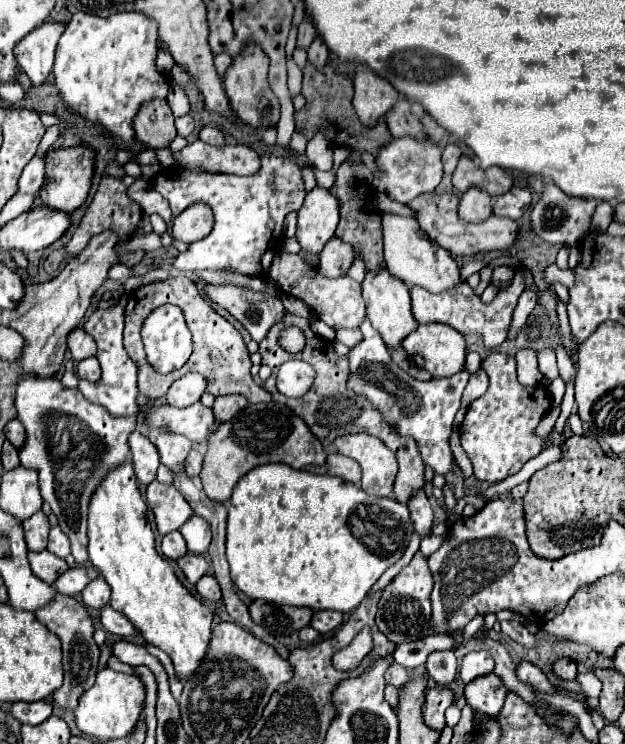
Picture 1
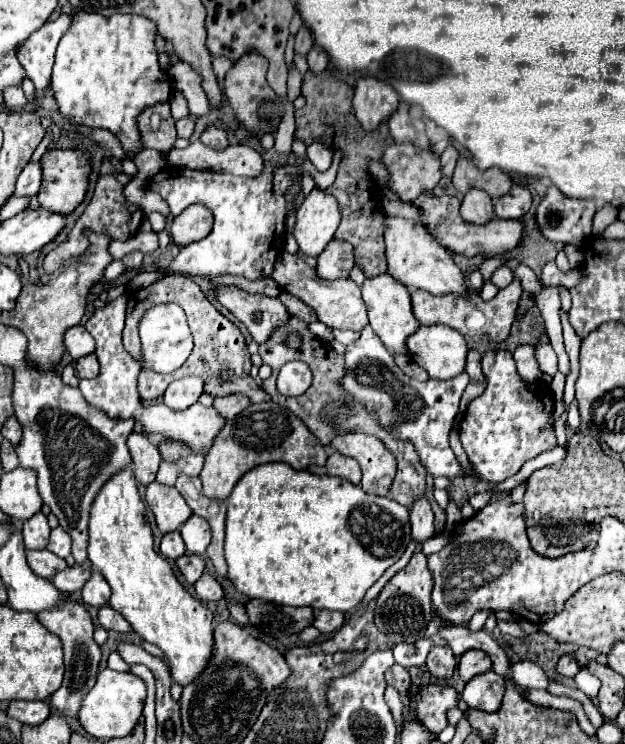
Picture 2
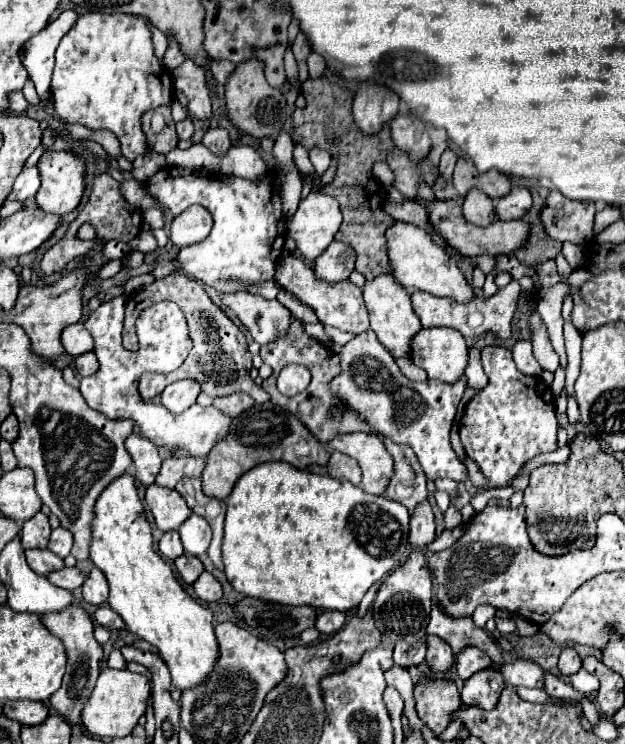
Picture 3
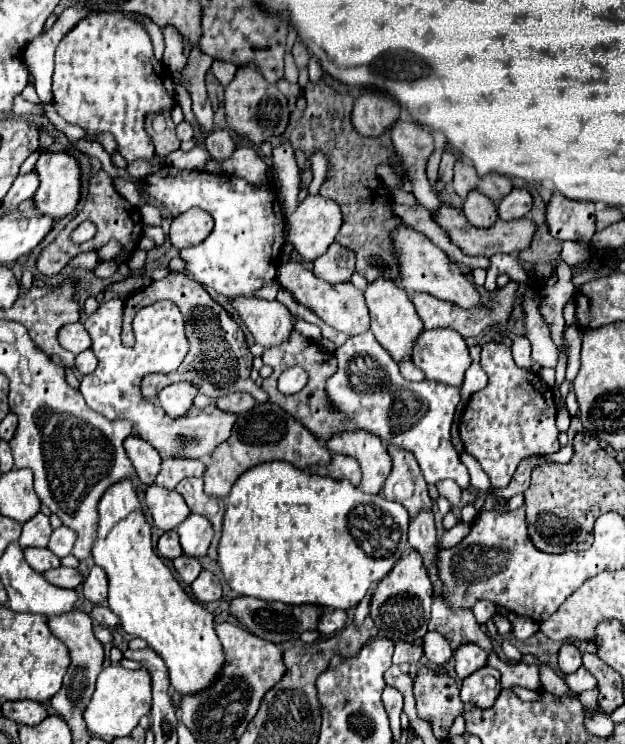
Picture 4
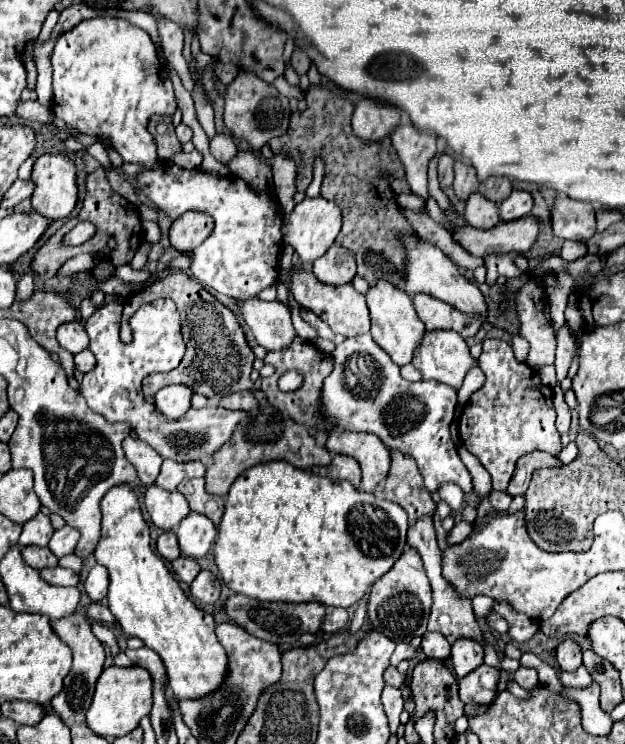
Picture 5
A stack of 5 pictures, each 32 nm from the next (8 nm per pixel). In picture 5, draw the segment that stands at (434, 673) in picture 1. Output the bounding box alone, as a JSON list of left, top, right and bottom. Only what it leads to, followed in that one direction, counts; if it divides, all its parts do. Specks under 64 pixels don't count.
[420,632,450,660]

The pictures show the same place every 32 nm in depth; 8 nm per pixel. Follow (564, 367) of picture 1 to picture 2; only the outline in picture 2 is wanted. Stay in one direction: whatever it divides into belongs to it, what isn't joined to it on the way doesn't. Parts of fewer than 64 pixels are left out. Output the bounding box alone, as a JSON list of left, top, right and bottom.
[536,286,570,374]

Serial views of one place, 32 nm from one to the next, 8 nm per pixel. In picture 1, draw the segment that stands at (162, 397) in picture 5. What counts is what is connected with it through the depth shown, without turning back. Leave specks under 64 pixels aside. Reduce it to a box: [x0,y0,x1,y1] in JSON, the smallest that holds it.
[166,374,206,408]

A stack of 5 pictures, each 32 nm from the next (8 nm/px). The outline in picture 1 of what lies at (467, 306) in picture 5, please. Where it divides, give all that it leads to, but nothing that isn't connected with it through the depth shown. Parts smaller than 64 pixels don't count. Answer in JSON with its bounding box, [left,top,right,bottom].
[382,214,462,294]

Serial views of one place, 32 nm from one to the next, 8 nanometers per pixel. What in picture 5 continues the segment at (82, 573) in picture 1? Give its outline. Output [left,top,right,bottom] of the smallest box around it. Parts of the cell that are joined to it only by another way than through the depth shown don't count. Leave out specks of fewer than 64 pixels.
[40,568,80,586]

